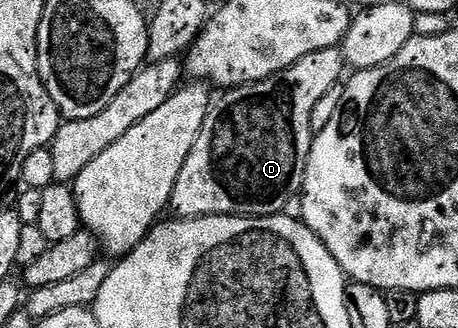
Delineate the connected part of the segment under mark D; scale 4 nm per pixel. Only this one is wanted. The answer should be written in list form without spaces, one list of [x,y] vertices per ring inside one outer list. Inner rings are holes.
[[[340,47],[330,49],[318,49],[302,61],[294,61],[285,71],[280,71],[276,75],[270,76],[257,83],[246,83],[223,92],[220,100],[213,102],[208,108],[208,116],[198,133],[198,141],[190,149],[190,157],[186,157],[186,165],[182,165],[182,173],[178,173],[178,181],[174,185],[174,193],[170,204],[171,210],[176,210],[175,214],[181,219],[201,219],[207,215],[247,215],[249,217],[259,217],[262,215],[279,215],[285,210],[288,202],[295,200],[304,190],[304,174],[306,173],[306,161],[310,157],[314,132],[310,125],[310,113],[314,113],[314,105],[318,105],[321,97],[326,97],[332,87],[341,82],[340,74],[346,71],[344,53]]]

